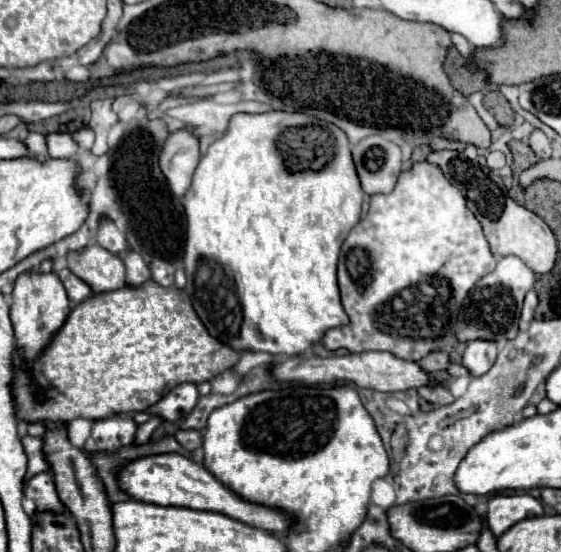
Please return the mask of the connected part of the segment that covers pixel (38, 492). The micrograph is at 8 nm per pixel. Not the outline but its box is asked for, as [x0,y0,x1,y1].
[24,473,68,513]

